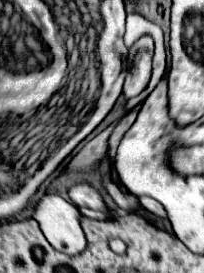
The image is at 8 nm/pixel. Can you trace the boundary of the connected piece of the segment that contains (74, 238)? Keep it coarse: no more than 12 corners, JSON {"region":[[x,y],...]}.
{"region":[[45,195],[33,217],[53,249],[85,249],[81,213],[59,195]]}

